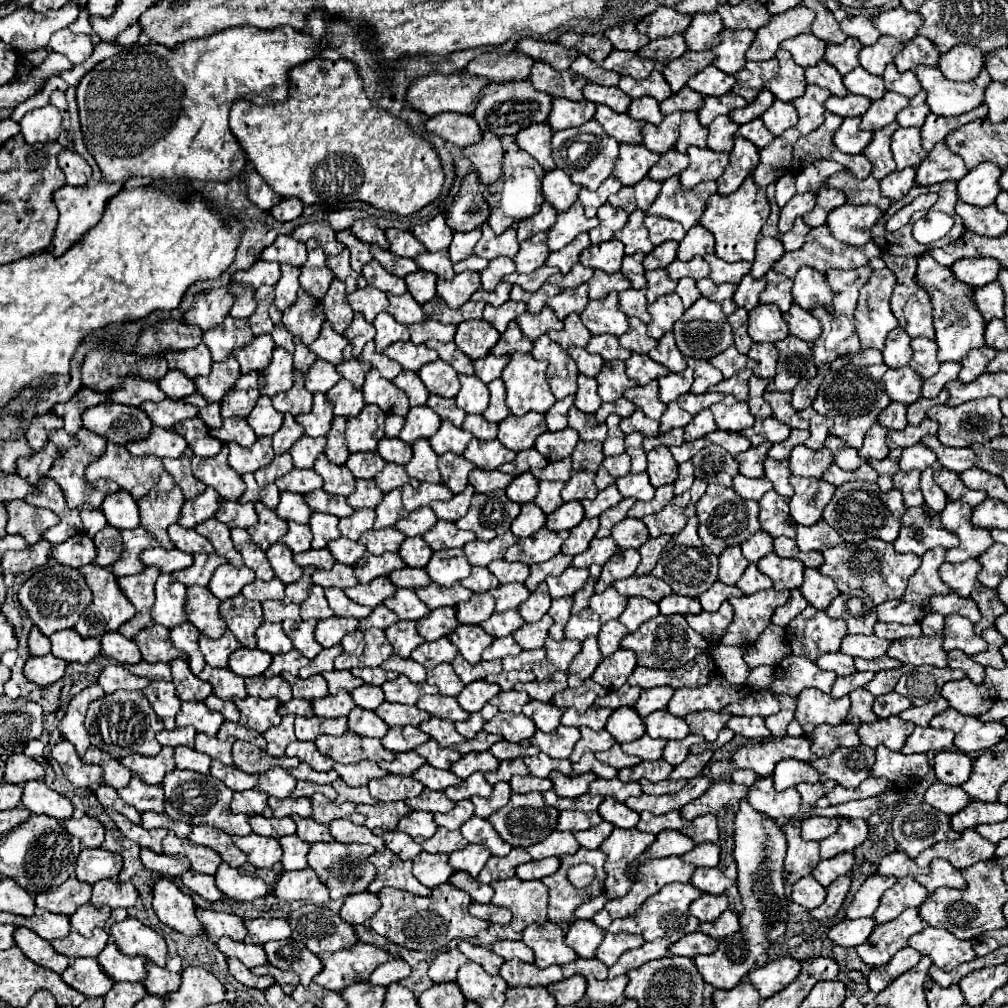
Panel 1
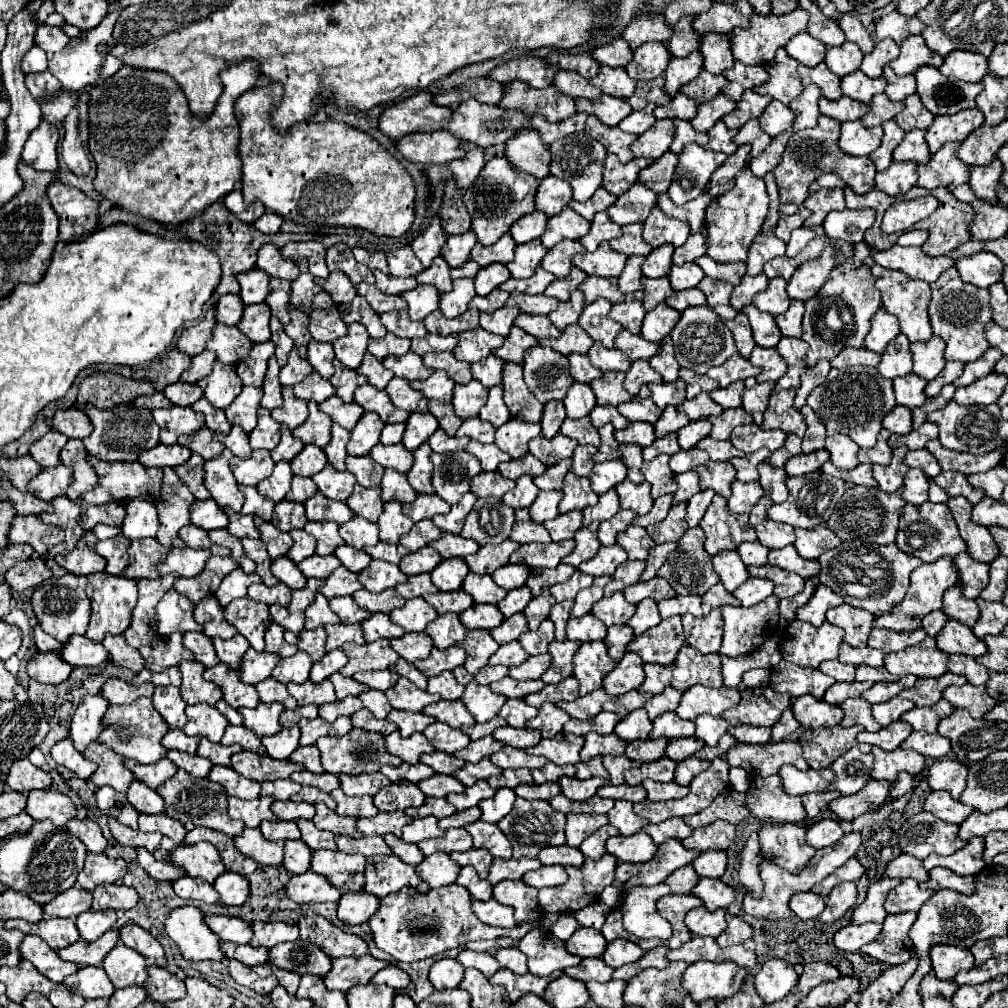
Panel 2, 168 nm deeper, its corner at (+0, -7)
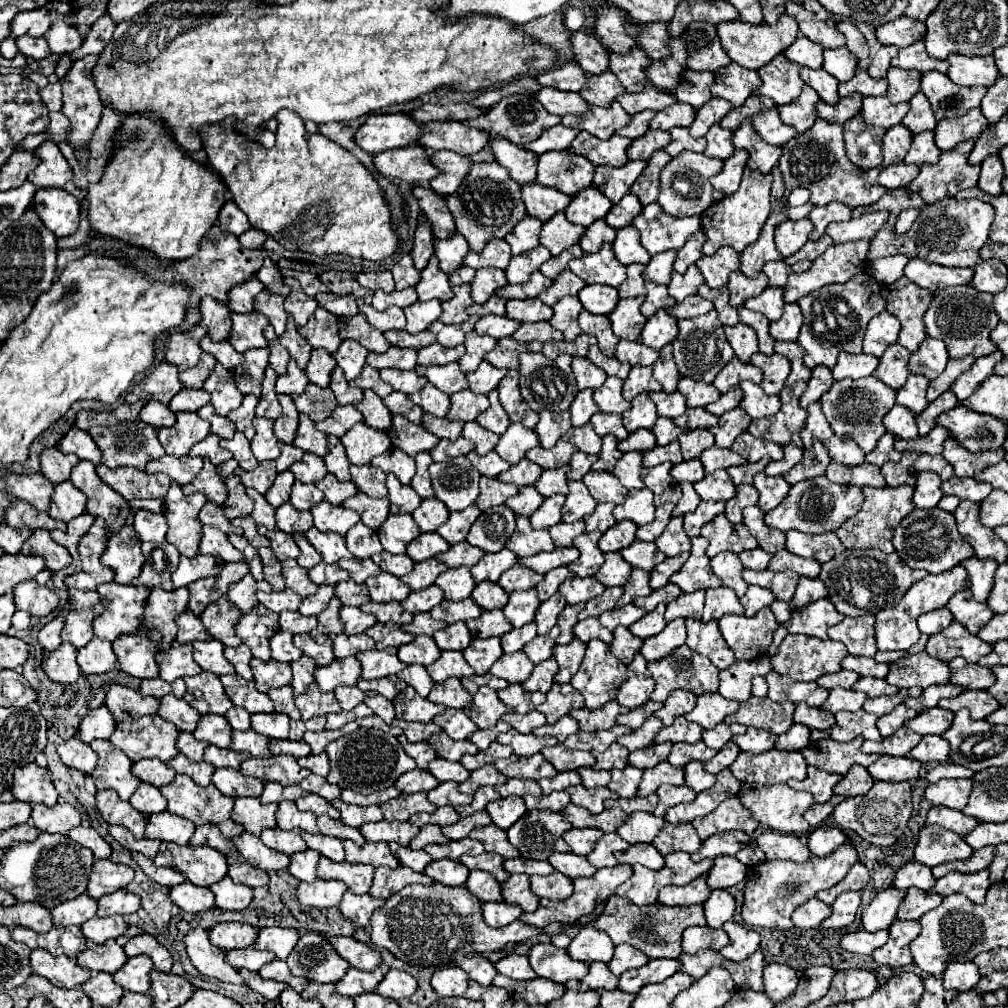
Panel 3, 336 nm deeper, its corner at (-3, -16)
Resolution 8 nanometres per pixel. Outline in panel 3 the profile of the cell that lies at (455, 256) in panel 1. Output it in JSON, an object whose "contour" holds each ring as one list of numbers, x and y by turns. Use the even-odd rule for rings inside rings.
{"contour":[[455,234,451,240,435,242,435,256,439,258,439,266,445,274,455,272,469,252,469,244,461,234]]}

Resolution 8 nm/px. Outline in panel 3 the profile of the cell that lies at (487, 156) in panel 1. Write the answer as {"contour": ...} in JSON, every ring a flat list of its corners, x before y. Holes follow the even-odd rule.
{"contour":[[447,150,435,152,431,160,435,162,435,166,441,168,441,174,431,180,431,188,443,196,457,192,457,188,463,184,463,180,467,178,467,172,473,166,471,158,455,152,447,152]]}

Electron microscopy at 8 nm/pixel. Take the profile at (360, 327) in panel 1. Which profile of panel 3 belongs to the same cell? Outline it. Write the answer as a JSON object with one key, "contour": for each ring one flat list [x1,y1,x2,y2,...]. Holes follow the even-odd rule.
{"contour":[[343,340,343,344,339,346,337,354,333,354,337,366,343,368,345,372,345,378,347,380,353,380,359,376,361,368,365,366,365,358,367,358,369,350,365,346,361,346,359,342,355,340]]}

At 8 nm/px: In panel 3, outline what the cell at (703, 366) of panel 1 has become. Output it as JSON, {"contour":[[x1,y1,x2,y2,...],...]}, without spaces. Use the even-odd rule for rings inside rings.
{"contour":[[681,378,677,390,685,396,687,406,707,406,715,400,719,400,719,392,713,388,713,384,695,382,691,378]]}

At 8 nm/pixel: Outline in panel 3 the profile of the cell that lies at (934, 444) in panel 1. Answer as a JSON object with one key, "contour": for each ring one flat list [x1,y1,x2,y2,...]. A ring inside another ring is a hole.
{"contour":[[951,438,945,440,945,444,943,444,943,454,941,454,941,456,955,468,955,476,957,476,957,478,975,476,977,472,983,472,985,468,997,464,999,460,1005,460,1003,448,995,450,995,452,971,454,971,452,967,452,965,448,959,448,959,444,955,444]]}

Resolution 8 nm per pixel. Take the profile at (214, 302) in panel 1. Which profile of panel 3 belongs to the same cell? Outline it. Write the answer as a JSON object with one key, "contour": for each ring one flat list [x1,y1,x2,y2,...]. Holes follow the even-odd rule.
{"contour":[[197,324,189,332,173,332,167,340,165,360,175,364,179,370,193,368,203,354,203,350,199,346,203,336,207,336,207,328,201,324]]}

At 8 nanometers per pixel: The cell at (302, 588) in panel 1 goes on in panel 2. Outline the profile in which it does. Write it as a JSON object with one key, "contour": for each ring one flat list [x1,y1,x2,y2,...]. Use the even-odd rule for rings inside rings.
{"contour":[[308,579,304,589,298,589,292,593,292,603,288,605,288,611,304,611,306,607,310,607,314,603,314,595,320,589,320,583,324,583,322,579]]}

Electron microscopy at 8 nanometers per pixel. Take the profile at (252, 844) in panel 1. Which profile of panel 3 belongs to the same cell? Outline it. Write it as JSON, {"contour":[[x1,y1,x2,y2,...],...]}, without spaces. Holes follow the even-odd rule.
{"contour":[[243,832,239,838,233,840,235,848,241,852,241,856,255,868,261,868,265,872,279,872,289,866,289,856,277,850,267,848,261,838,251,836,249,832]]}

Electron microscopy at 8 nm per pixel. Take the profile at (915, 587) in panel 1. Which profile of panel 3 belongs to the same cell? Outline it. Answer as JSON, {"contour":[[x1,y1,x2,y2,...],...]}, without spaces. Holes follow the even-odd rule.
{"contour":[[955,566,949,572,943,572,943,574,937,574,937,576,929,574,923,580,915,582,907,590,907,594,903,596,899,606,889,608,889,610,881,610,877,614,877,622,875,622,877,648,879,650,907,650,907,648,911,648,919,640,919,636,921,636,921,632,917,628,917,618,921,614,927,614,927,612,943,608,949,602,949,598,955,592,963,590,963,588,967,588,967,570,963,566]]}

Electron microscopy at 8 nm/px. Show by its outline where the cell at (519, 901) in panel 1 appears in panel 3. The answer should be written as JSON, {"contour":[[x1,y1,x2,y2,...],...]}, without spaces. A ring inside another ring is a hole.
{"contour":[[523,874,509,876,509,880,501,884,501,894,503,902,515,904,523,912,535,912,539,906,539,898,529,890,529,878]]}

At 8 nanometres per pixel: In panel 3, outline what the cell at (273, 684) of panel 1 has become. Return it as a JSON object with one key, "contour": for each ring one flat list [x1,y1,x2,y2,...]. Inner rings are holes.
{"contour":[[283,686,283,688,273,688,271,692,267,692,267,696,273,700,275,704,275,712,283,712,289,718,299,720,301,712,297,710,295,702,293,702,293,688,291,686]]}

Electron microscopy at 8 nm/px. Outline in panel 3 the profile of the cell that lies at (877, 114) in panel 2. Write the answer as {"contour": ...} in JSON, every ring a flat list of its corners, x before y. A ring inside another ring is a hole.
{"contour":[[867,96,863,100,863,122,867,126,881,126,881,128,891,128,895,124,901,124,909,110,909,104,891,104,887,96]]}

